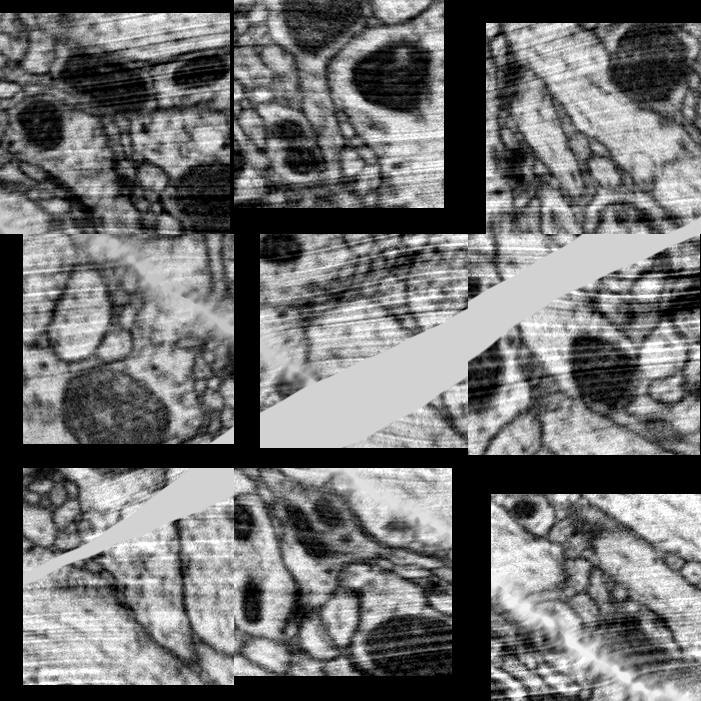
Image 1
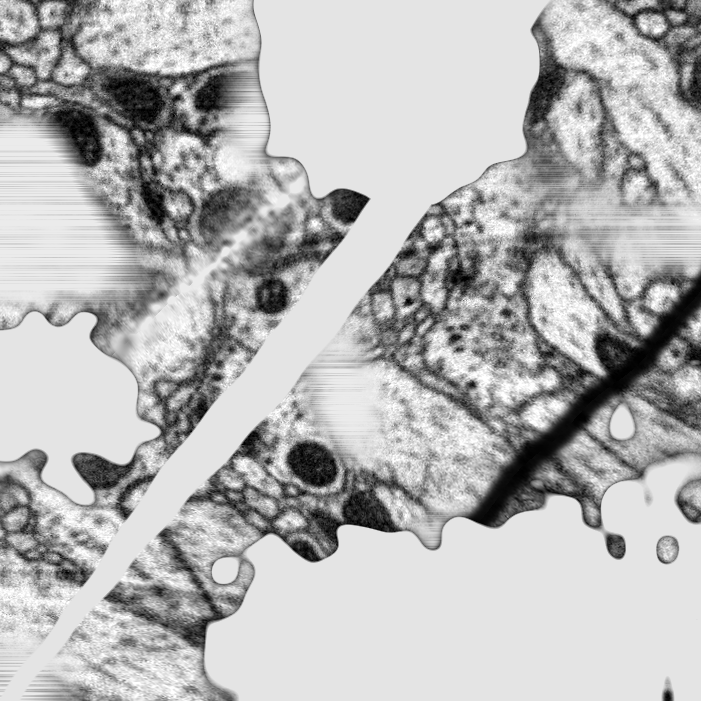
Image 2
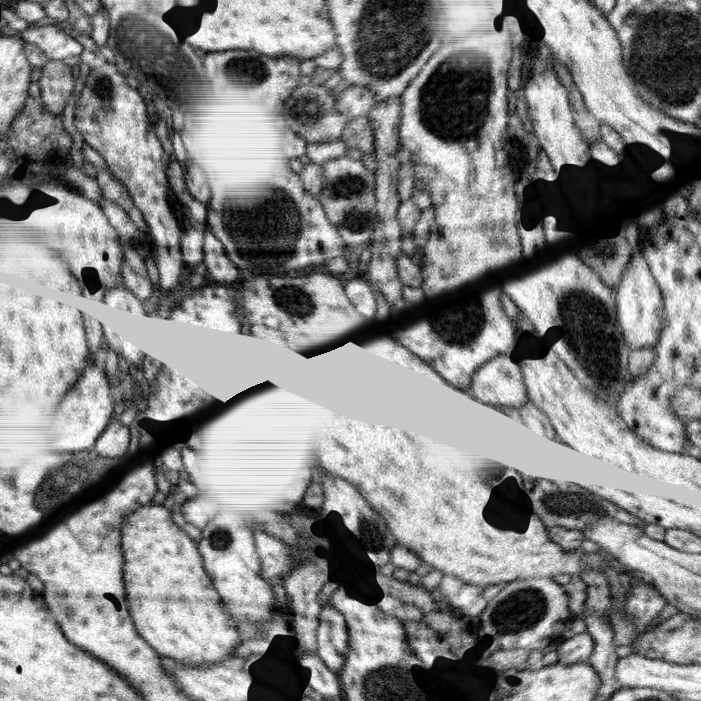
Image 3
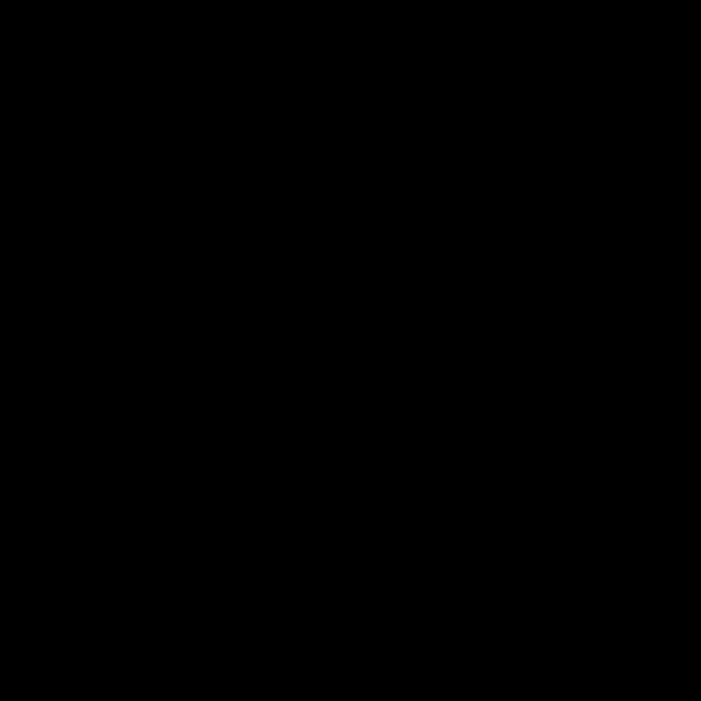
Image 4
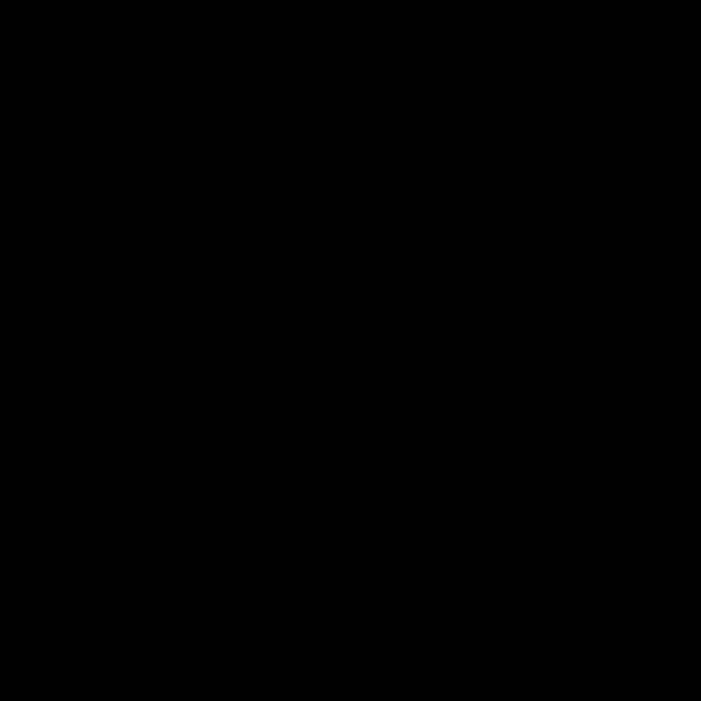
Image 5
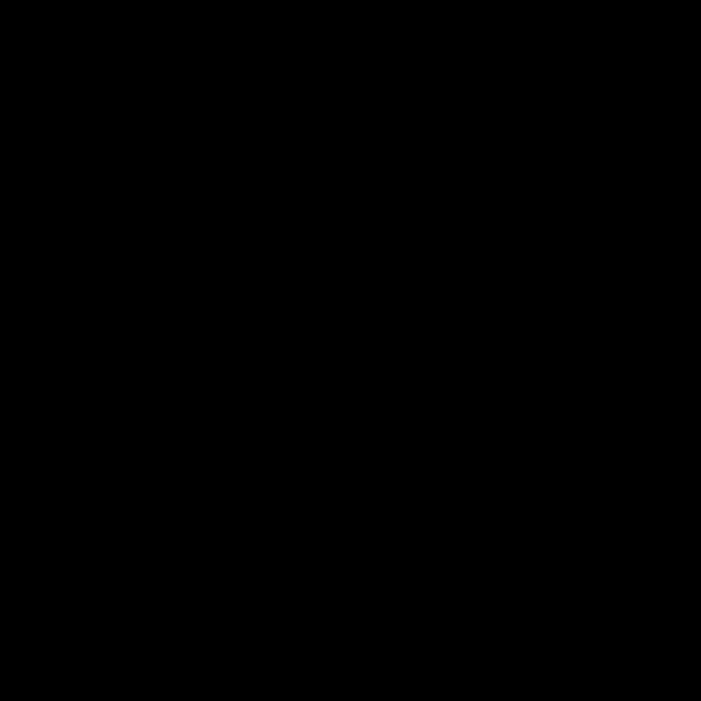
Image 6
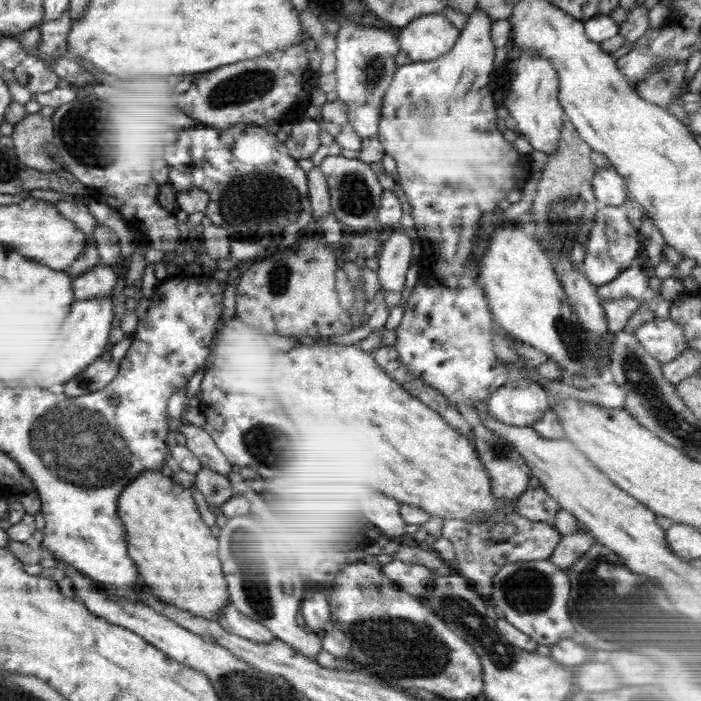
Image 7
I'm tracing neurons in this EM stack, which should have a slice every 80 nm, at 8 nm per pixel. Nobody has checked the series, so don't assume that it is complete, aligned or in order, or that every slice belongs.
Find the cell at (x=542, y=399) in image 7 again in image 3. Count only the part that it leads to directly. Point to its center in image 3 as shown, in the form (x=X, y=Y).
(x=506, y=384)

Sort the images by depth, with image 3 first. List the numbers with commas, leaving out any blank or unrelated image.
3, 1, 2, 7

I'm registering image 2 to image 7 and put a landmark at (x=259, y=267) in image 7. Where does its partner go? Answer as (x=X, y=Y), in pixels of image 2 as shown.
(x=249, y=278)

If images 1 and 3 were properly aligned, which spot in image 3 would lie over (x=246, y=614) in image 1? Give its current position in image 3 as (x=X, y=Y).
(x=238, y=625)

